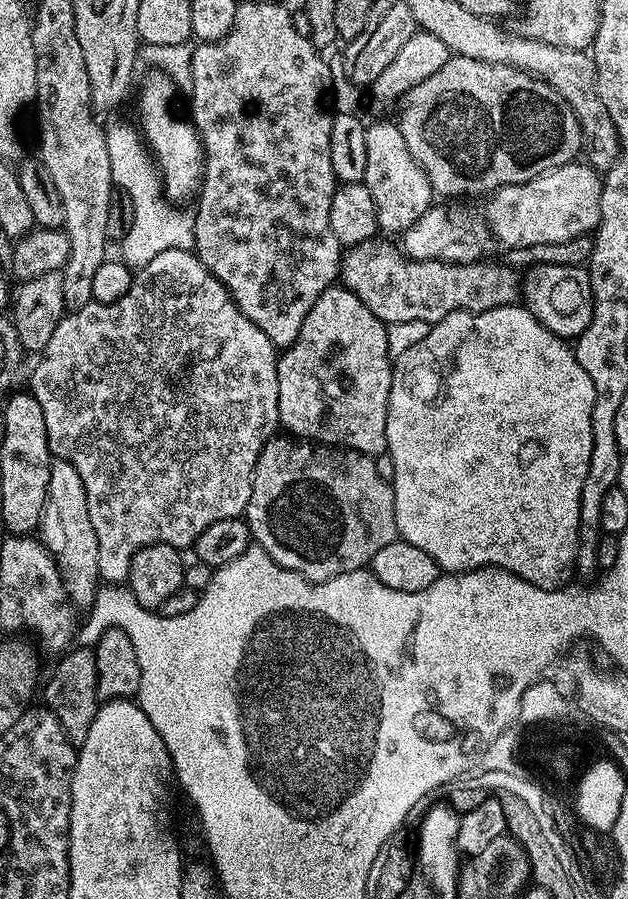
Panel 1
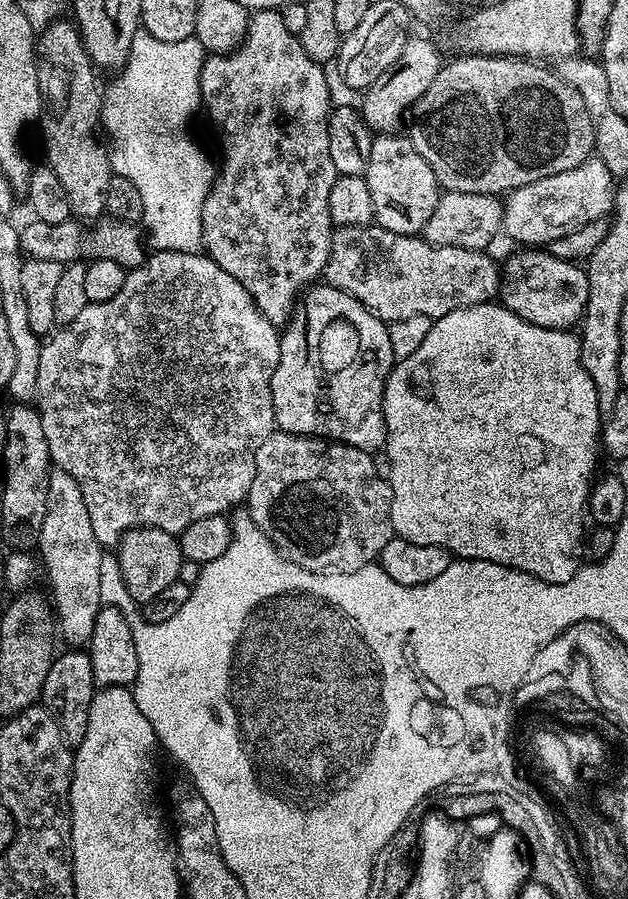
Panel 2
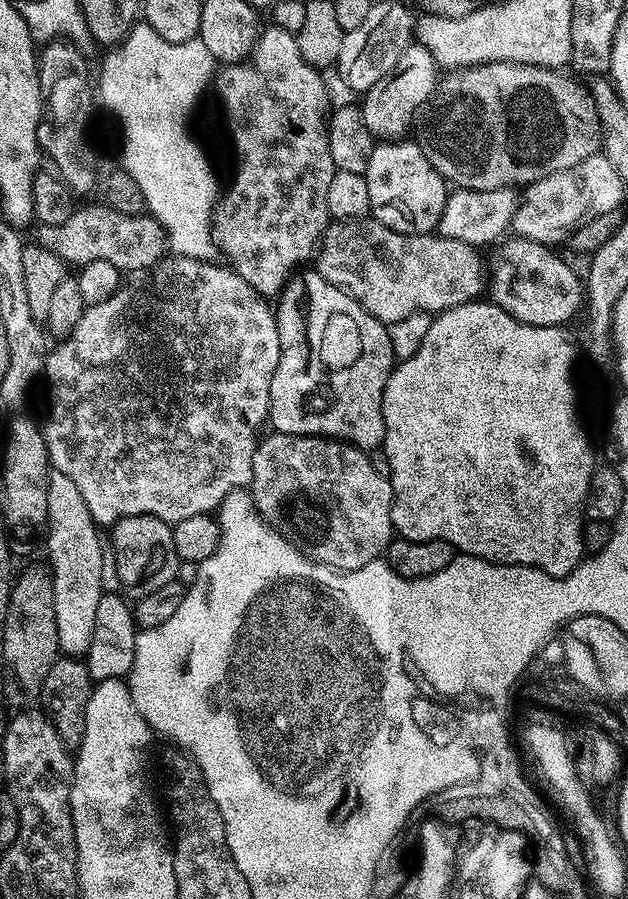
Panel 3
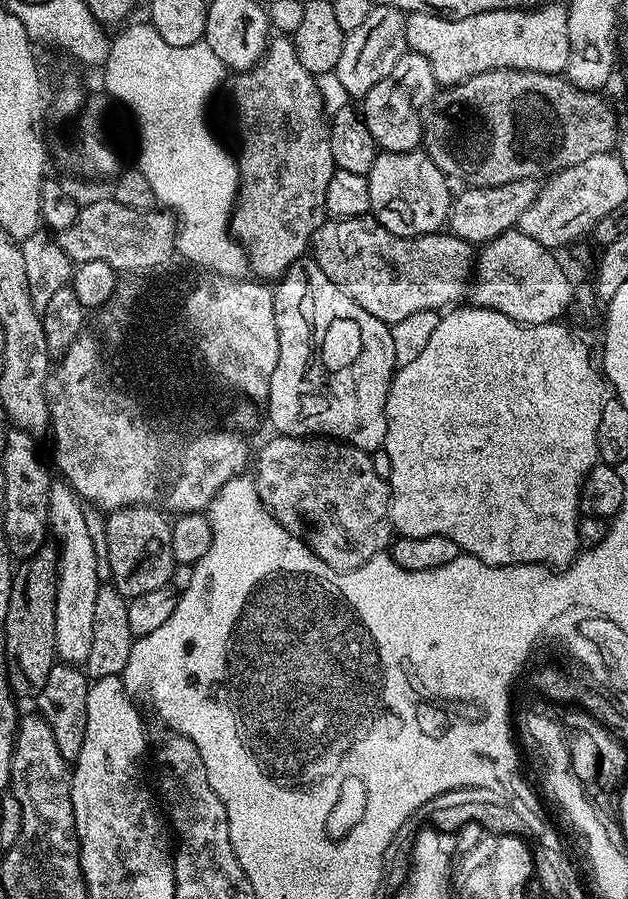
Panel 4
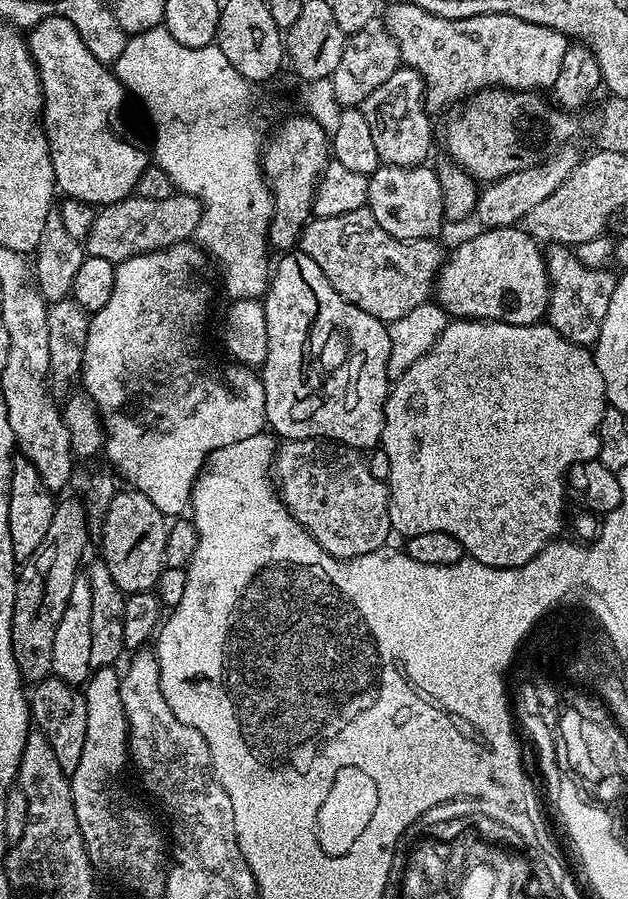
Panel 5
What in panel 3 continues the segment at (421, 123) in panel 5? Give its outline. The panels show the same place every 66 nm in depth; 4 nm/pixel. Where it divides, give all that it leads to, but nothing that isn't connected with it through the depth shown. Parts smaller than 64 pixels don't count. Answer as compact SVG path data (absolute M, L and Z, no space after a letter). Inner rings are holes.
M418 42L409 44L406 50L402 50L402 58L394 62L394 70L386 74L370 86L368 92L363 93L358 107L362 114L362 122L372 131L373 137L381 141L399 140L404 132L413 127L414 121L424 103L432 96L438 83L438 65L436 59Z

